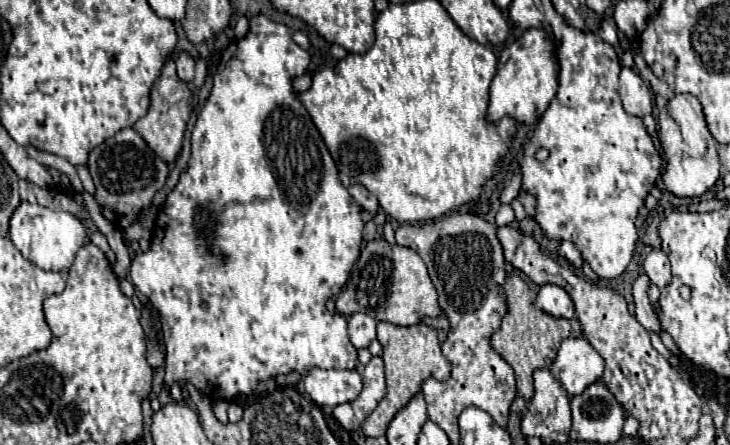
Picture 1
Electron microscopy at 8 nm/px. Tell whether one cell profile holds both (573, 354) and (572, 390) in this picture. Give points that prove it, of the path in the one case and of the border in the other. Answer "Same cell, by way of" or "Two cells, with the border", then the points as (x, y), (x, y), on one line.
Same cell, by way of (569, 387)

